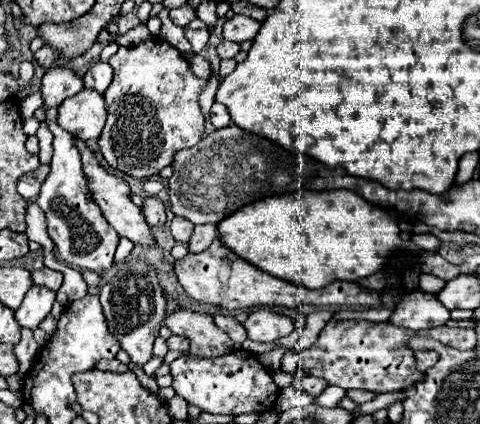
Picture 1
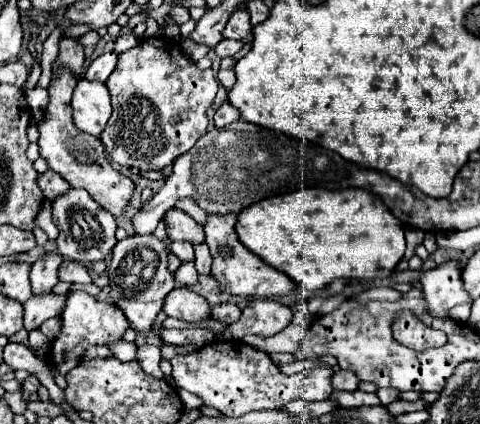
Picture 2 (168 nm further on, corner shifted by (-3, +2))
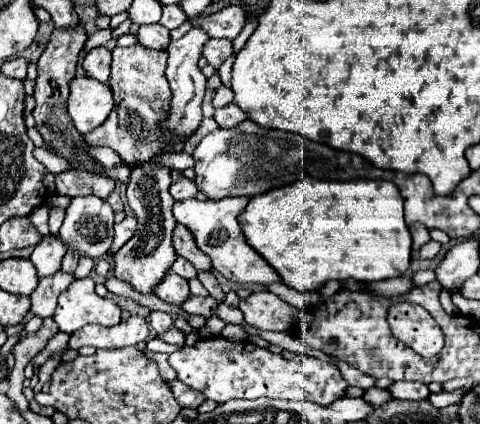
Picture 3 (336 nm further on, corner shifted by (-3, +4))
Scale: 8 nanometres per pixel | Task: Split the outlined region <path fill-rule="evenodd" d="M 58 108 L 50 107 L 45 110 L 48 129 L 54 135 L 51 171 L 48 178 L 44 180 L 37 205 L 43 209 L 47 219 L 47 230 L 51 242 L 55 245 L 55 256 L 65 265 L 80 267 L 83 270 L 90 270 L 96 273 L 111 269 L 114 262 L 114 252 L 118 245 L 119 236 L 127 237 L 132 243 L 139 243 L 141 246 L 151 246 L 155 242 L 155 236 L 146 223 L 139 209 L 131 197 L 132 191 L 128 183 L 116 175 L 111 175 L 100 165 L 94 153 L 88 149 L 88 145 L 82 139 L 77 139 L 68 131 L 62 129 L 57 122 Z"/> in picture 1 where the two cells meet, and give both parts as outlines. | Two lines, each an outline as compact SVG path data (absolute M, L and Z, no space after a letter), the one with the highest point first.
M56 107L45 110L48 129L54 135L54 155L49 163L51 171L37 196L37 205L45 213L48 234L55 245L57 259L65 265L100 273L111 269L115 263L114 252L119 241L118 232L110 227L100 207L92 200L83 174L80 153L74 143L74 135L58 125L57 113Z
M74 137L74 143L80 153L80 159L83 165L83 174L87 180L87 187L92 194L92 200L100 207L104 218L118 232L118 236L127 237L132 243L139 243L141 246L151 246L155 242L155 236L151 228L146 223L139 209L133 202L131 197L132 191L128 183L116 175L111 175L100 165L94 153L88 149L88 145L82 139Z

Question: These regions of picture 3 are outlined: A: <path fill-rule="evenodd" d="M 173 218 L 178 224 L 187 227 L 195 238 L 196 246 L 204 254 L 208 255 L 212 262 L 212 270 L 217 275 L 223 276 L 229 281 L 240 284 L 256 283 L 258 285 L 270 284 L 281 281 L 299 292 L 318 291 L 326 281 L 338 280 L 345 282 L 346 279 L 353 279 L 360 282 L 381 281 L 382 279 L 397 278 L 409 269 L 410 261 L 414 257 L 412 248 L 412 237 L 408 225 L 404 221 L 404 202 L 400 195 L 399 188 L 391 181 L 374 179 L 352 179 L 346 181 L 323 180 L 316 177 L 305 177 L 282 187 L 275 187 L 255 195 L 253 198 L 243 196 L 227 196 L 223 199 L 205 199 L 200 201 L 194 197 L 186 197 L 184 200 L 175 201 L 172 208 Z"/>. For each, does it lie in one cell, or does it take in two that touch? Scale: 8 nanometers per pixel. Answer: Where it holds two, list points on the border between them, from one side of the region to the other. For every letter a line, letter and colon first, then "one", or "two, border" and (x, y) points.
A: two, border (249, 198), (246, 206), (237, 218), (239, 226), (246, 242), (279, 275), (280, 280)

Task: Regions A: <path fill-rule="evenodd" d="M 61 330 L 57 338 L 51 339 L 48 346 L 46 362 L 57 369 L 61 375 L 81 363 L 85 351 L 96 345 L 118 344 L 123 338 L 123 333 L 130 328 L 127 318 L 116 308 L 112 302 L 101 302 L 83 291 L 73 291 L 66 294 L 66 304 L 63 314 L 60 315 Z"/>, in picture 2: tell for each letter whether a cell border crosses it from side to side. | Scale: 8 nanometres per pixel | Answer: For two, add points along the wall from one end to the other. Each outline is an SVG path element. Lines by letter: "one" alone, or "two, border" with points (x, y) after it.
A: one

